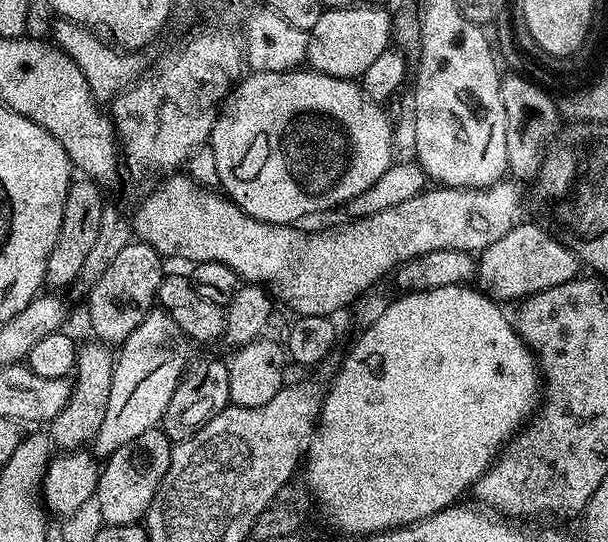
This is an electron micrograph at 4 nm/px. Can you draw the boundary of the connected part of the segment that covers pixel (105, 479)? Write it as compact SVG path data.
M156 428L149 432L141 432L141 436L137 436L137 440L129 440L129 444L117 448L117 452L113 452L110 458L102 463L99 482L95 486L94 500L100 506L101 516L106 525L134 526L146 519L147 509L151 507L153 496L171 463L172 449L171 439L163 433L162 429Z

